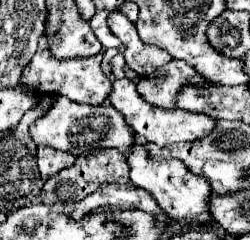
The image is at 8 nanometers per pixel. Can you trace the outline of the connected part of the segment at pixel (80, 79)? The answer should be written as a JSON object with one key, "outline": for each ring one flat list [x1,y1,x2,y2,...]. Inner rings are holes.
{"outline":[[42,50,34,54,28,66,24,66,22,84,28,86,34,94,62,94,80,104,102,104,112,92,112,82,102,74,100,60,102,54,96,54,92,58,82,58,82,60,76,58,76,60,58,62,56,58,52,58,48,50]]}

